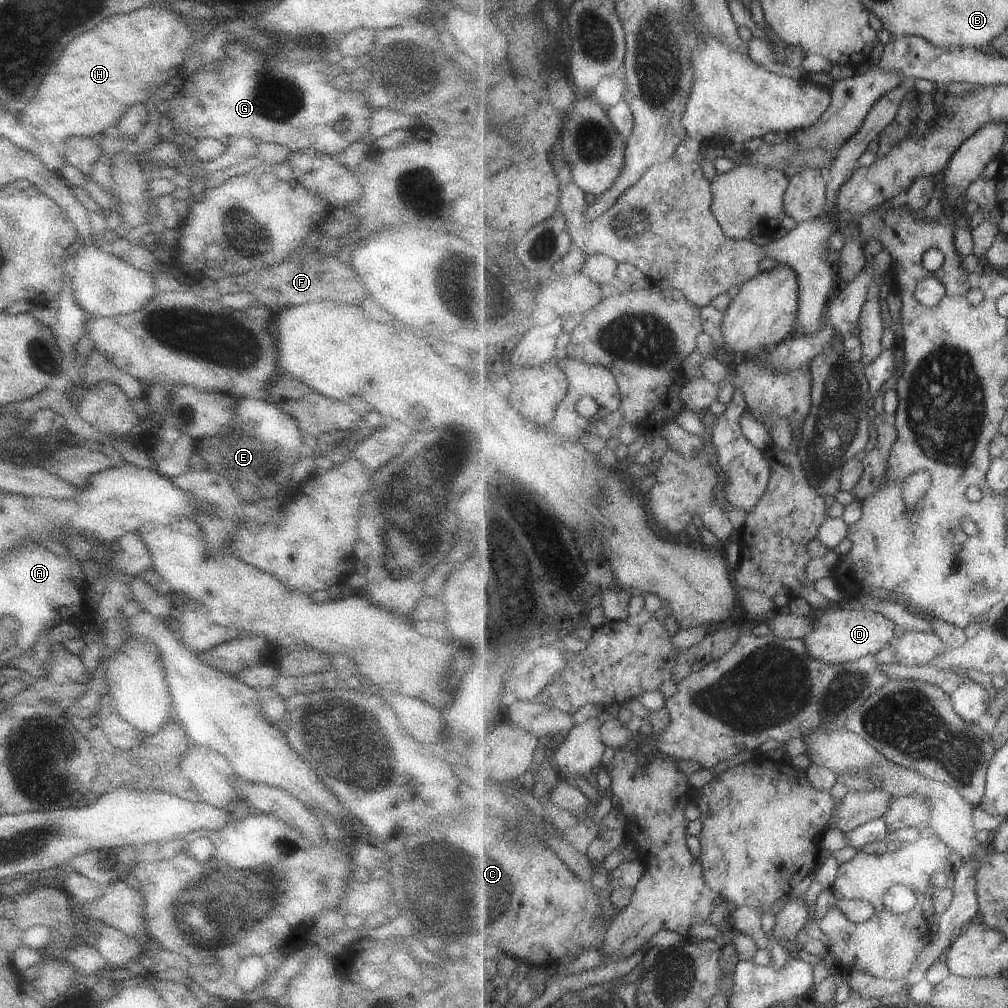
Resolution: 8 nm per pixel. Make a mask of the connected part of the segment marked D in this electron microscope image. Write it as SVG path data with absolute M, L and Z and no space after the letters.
M831 605L817 618L815 630L804 638L804 641L813 658L826 663L841 664L857 661L861 657L883 650L897 635L896 630L897 625L878 612L856 610L852 606L838 609Z

